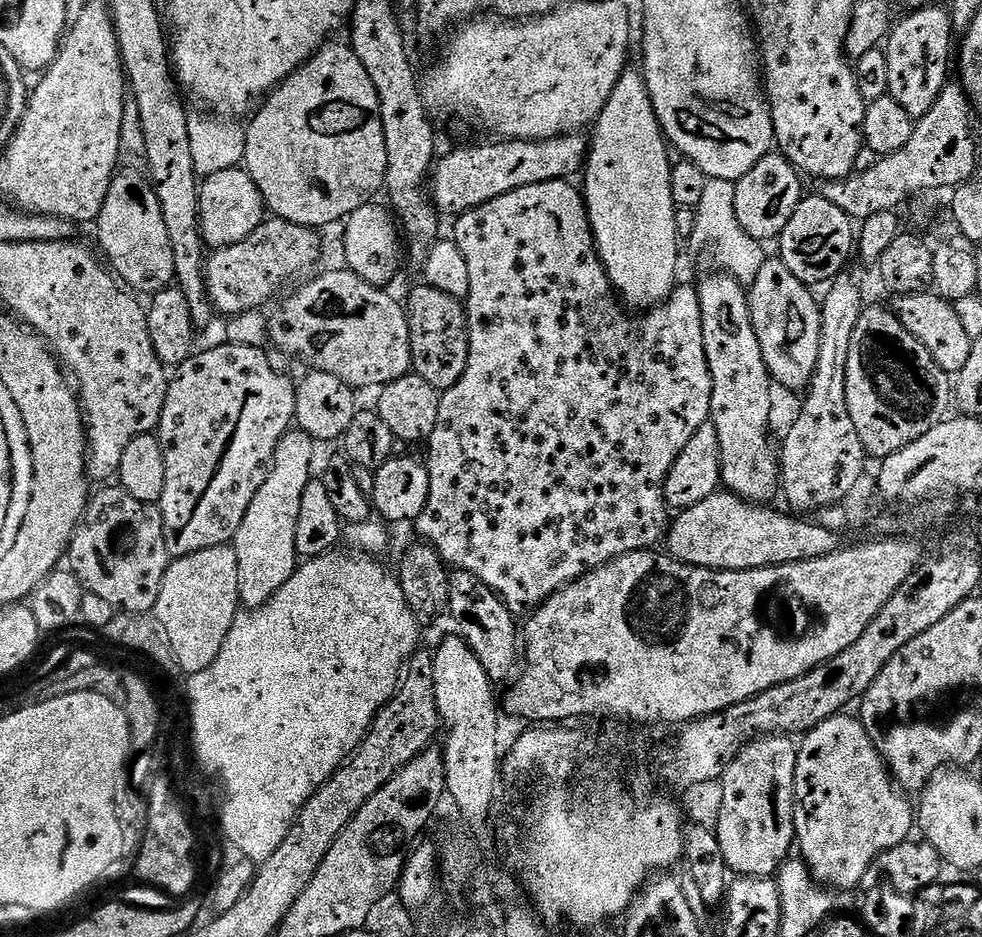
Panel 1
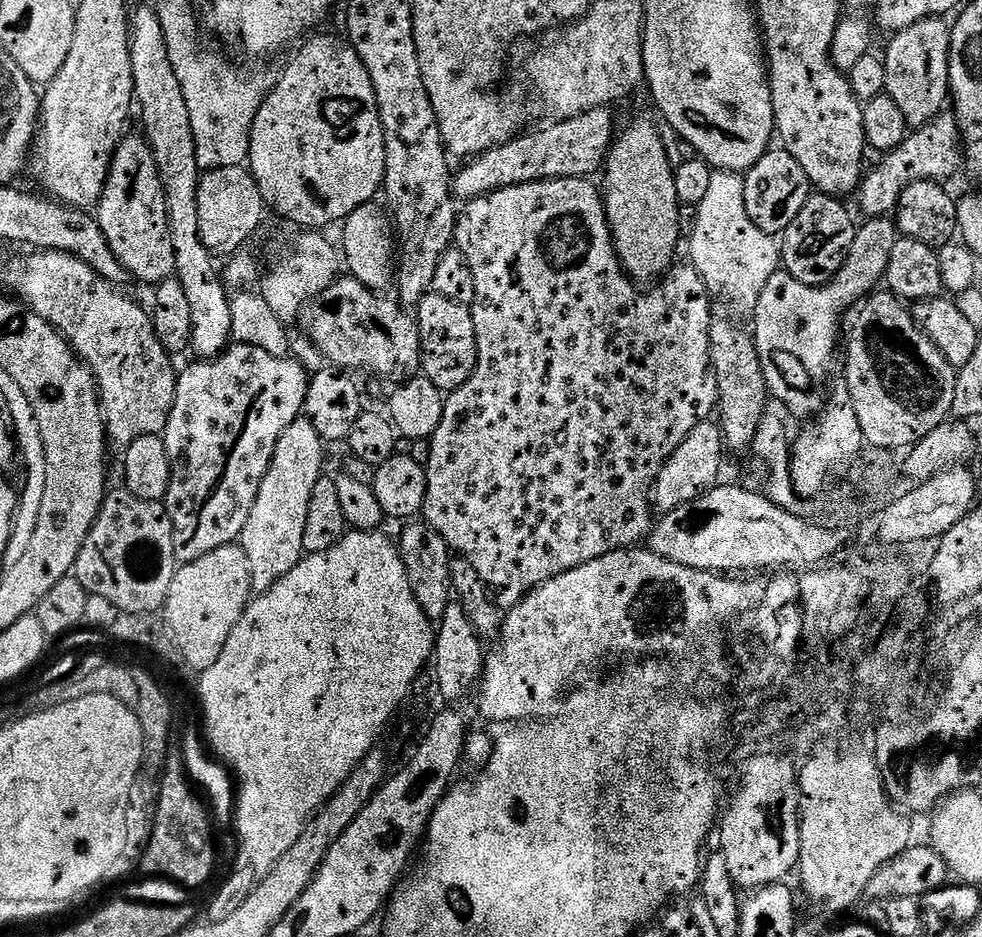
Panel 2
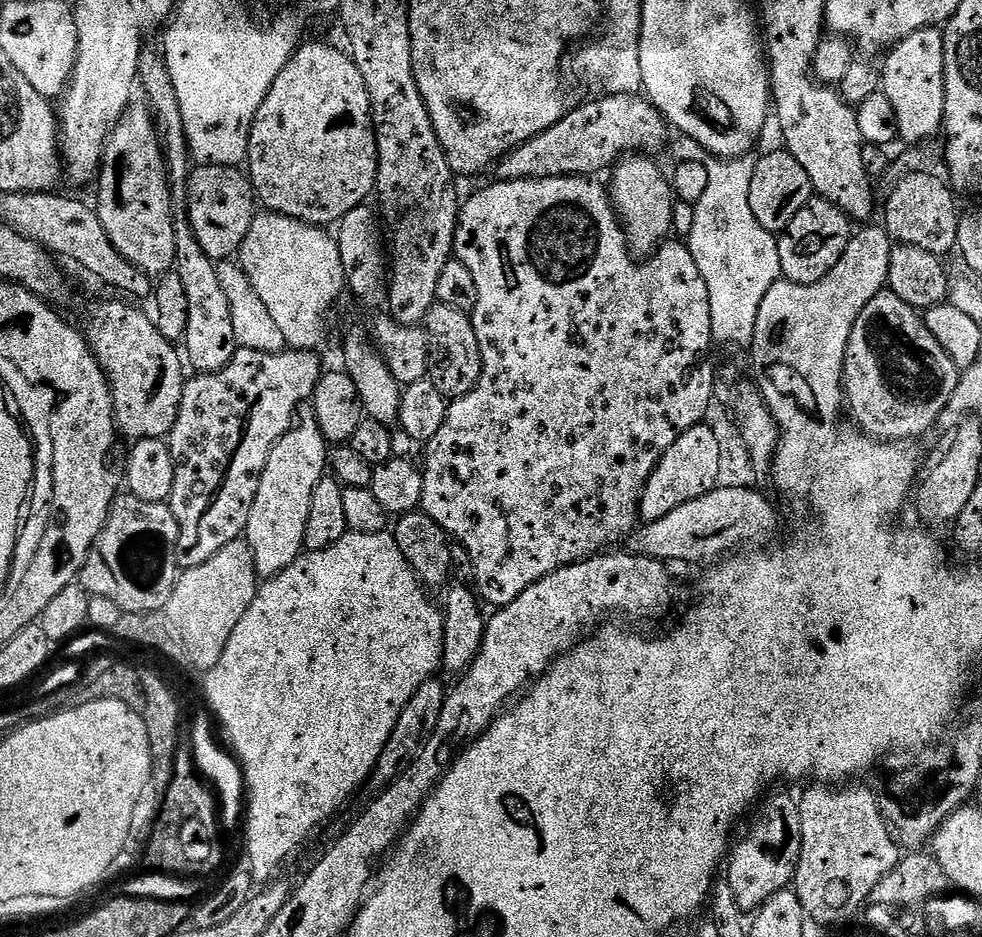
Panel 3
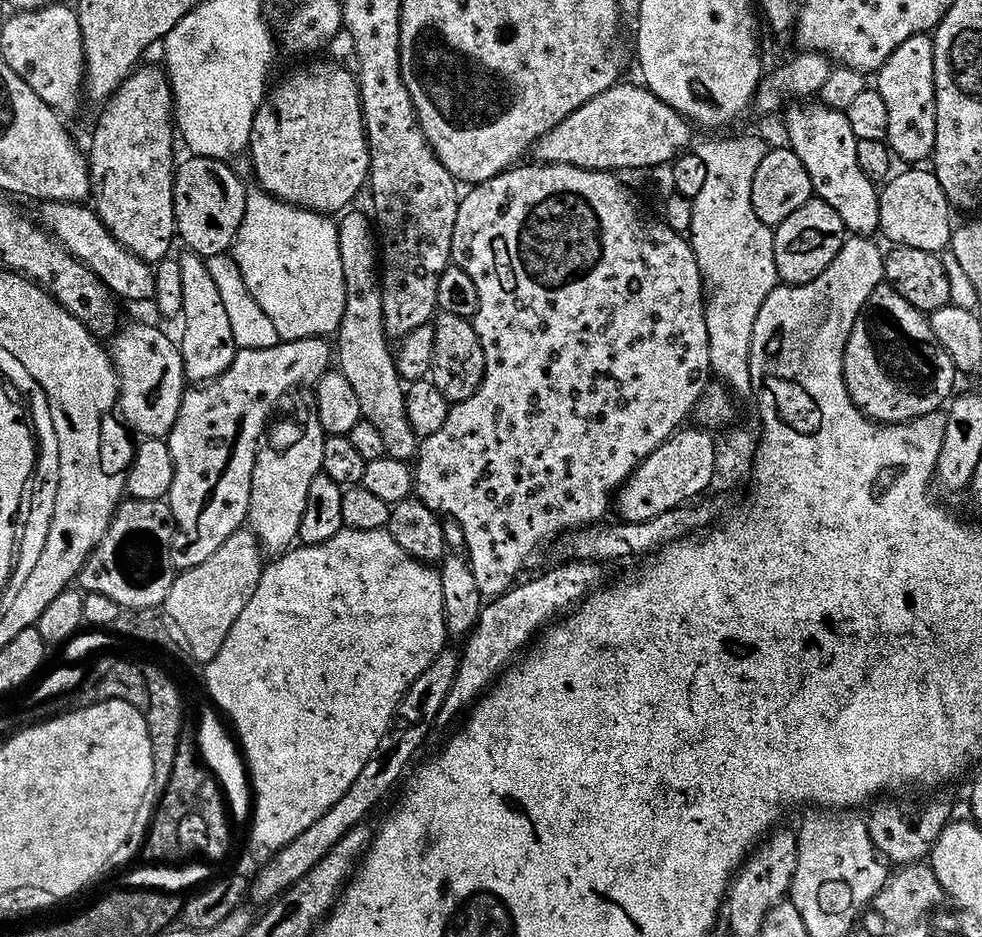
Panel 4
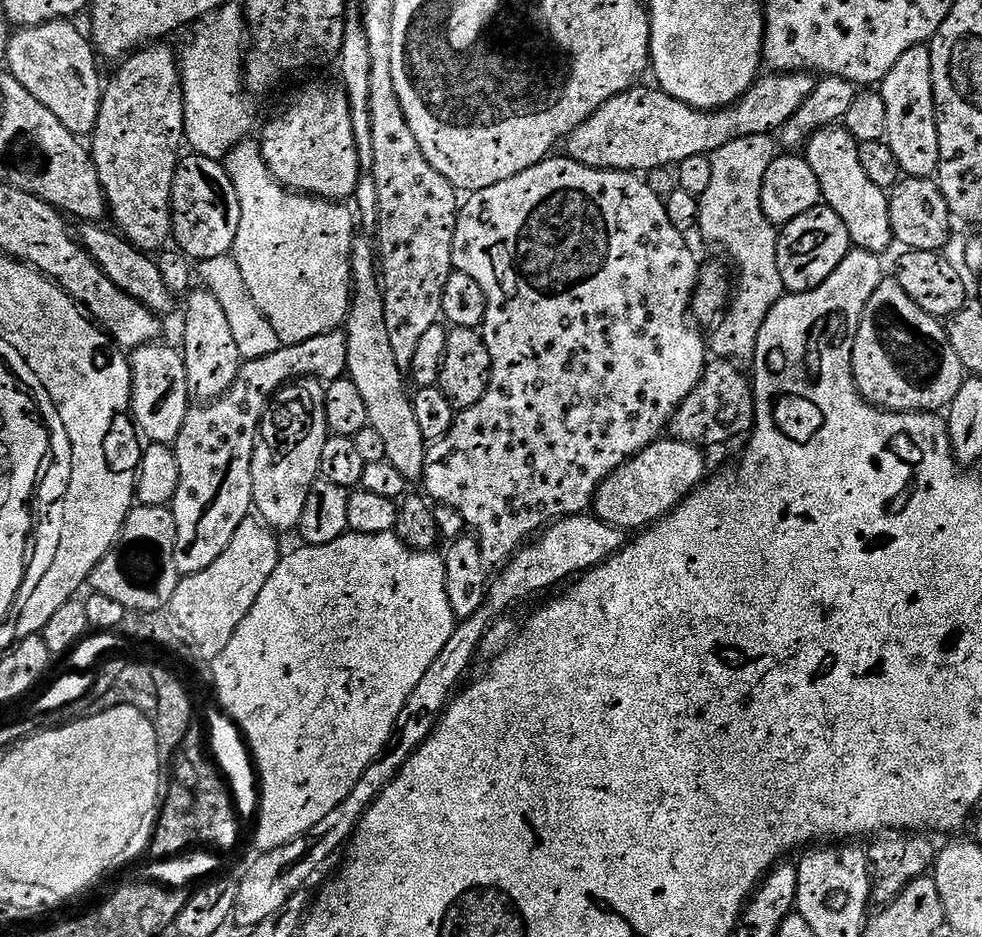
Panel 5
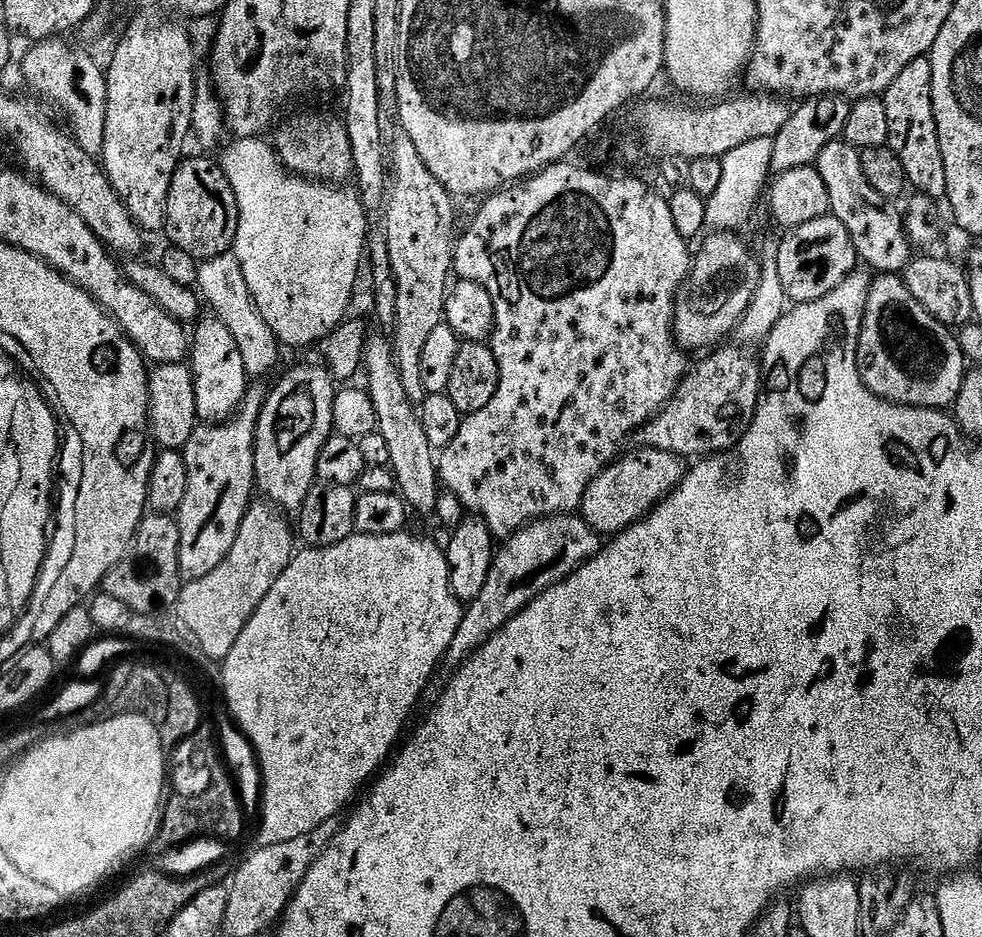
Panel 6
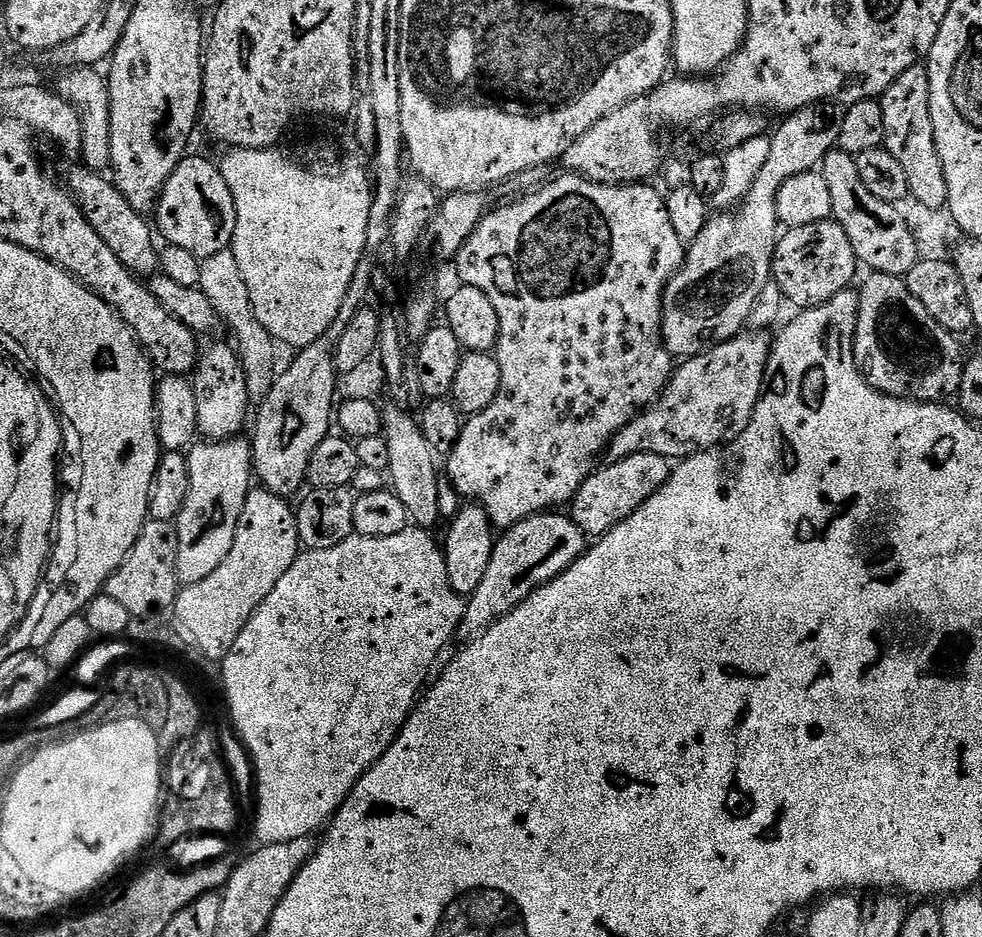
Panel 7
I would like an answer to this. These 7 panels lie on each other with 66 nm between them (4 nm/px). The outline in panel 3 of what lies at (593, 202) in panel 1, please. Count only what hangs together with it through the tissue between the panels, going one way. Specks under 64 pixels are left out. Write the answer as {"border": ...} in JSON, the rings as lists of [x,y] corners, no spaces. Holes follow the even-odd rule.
{"border":[[[636,154],[619,161],[611,173],[612,207],[624,225],[624,235],[628,237],[629,249],[640,258],[651,257],[669,239],[672,232],[672,185],[669,177],[666,174],[664,177],[663,170],[652,160],[655,159],[644,154]]]}

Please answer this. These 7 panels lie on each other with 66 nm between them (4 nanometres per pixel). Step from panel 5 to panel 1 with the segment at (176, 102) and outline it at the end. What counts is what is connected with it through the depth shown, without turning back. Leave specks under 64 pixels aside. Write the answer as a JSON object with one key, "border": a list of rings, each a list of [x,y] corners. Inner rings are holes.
{"border":[[[117,171],[110,182],[110,190],[106,194],[100,216],[94,221],[94,228],[108,255],[107,263],[111,271],[133,293],[155,294],[175,281],[174,250],[170,250],[166,218],[162,218],[162,206],[156,197],[155,188],[145,177],[143,180],[136,172]]]}

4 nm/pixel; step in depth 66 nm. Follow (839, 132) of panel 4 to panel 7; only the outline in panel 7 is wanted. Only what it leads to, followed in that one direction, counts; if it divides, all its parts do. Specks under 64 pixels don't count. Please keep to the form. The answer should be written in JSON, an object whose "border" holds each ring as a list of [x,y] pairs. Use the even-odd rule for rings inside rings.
{"border":[[[833,150],[824,156],[822,171],[826,178],[826,187],[830,190],[832,219],[846,230],[850,246],[857,261],[872,272],[881,272],[891,276],[907,277],[917,260],[921,259],[922,248],[905,220],[905,213],[890,202],[882,202],[875,194],[866,190],[862,177],[858,175],[856,157],[853,153]]]}

